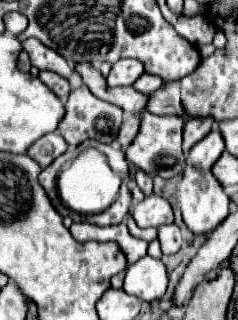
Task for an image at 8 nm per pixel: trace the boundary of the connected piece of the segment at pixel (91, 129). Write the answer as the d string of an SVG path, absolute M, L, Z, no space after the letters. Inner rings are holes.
M80 86L70 92L66 102L66 116L60 122L58 132L70 146L78 146L84 140L110 144L116 138L120 124L120 108L96 98L86 86Z

